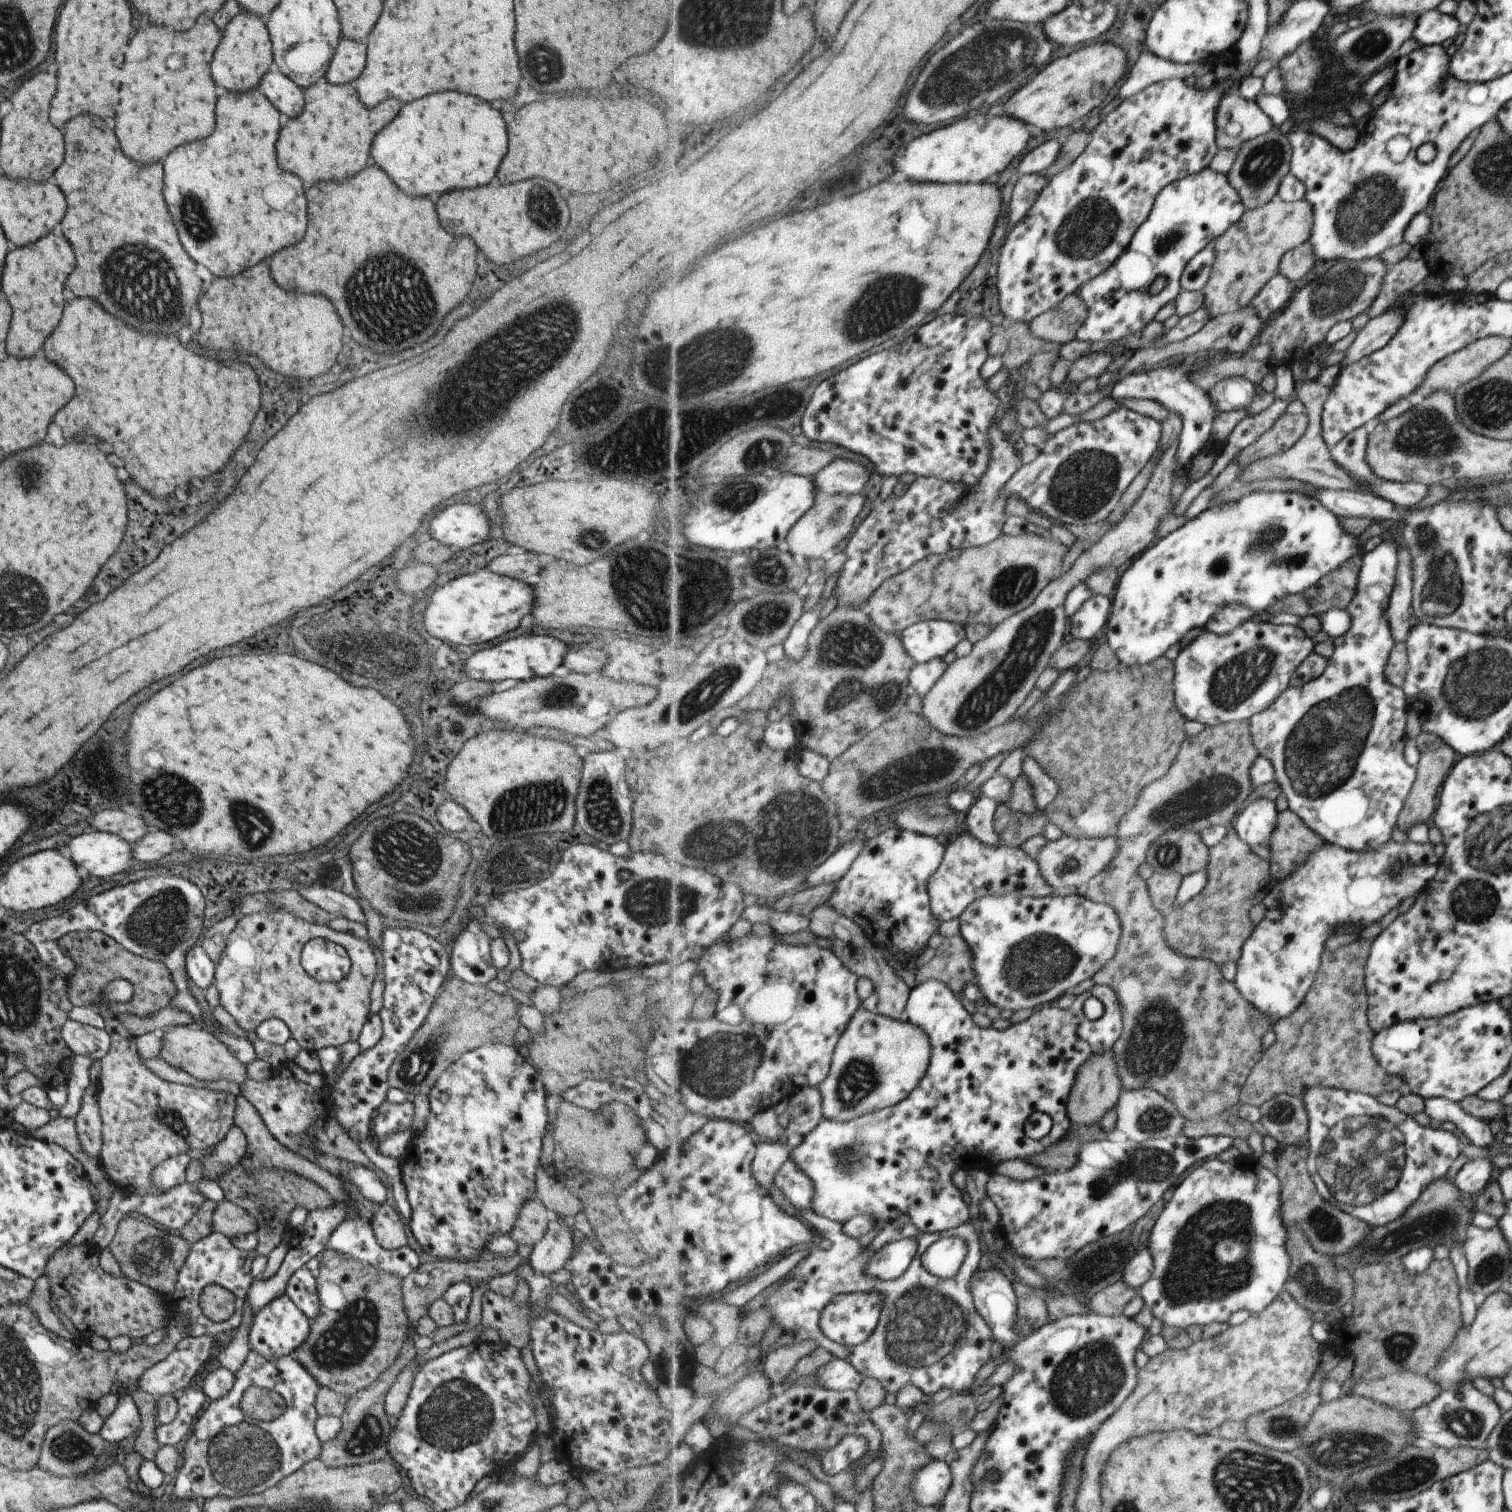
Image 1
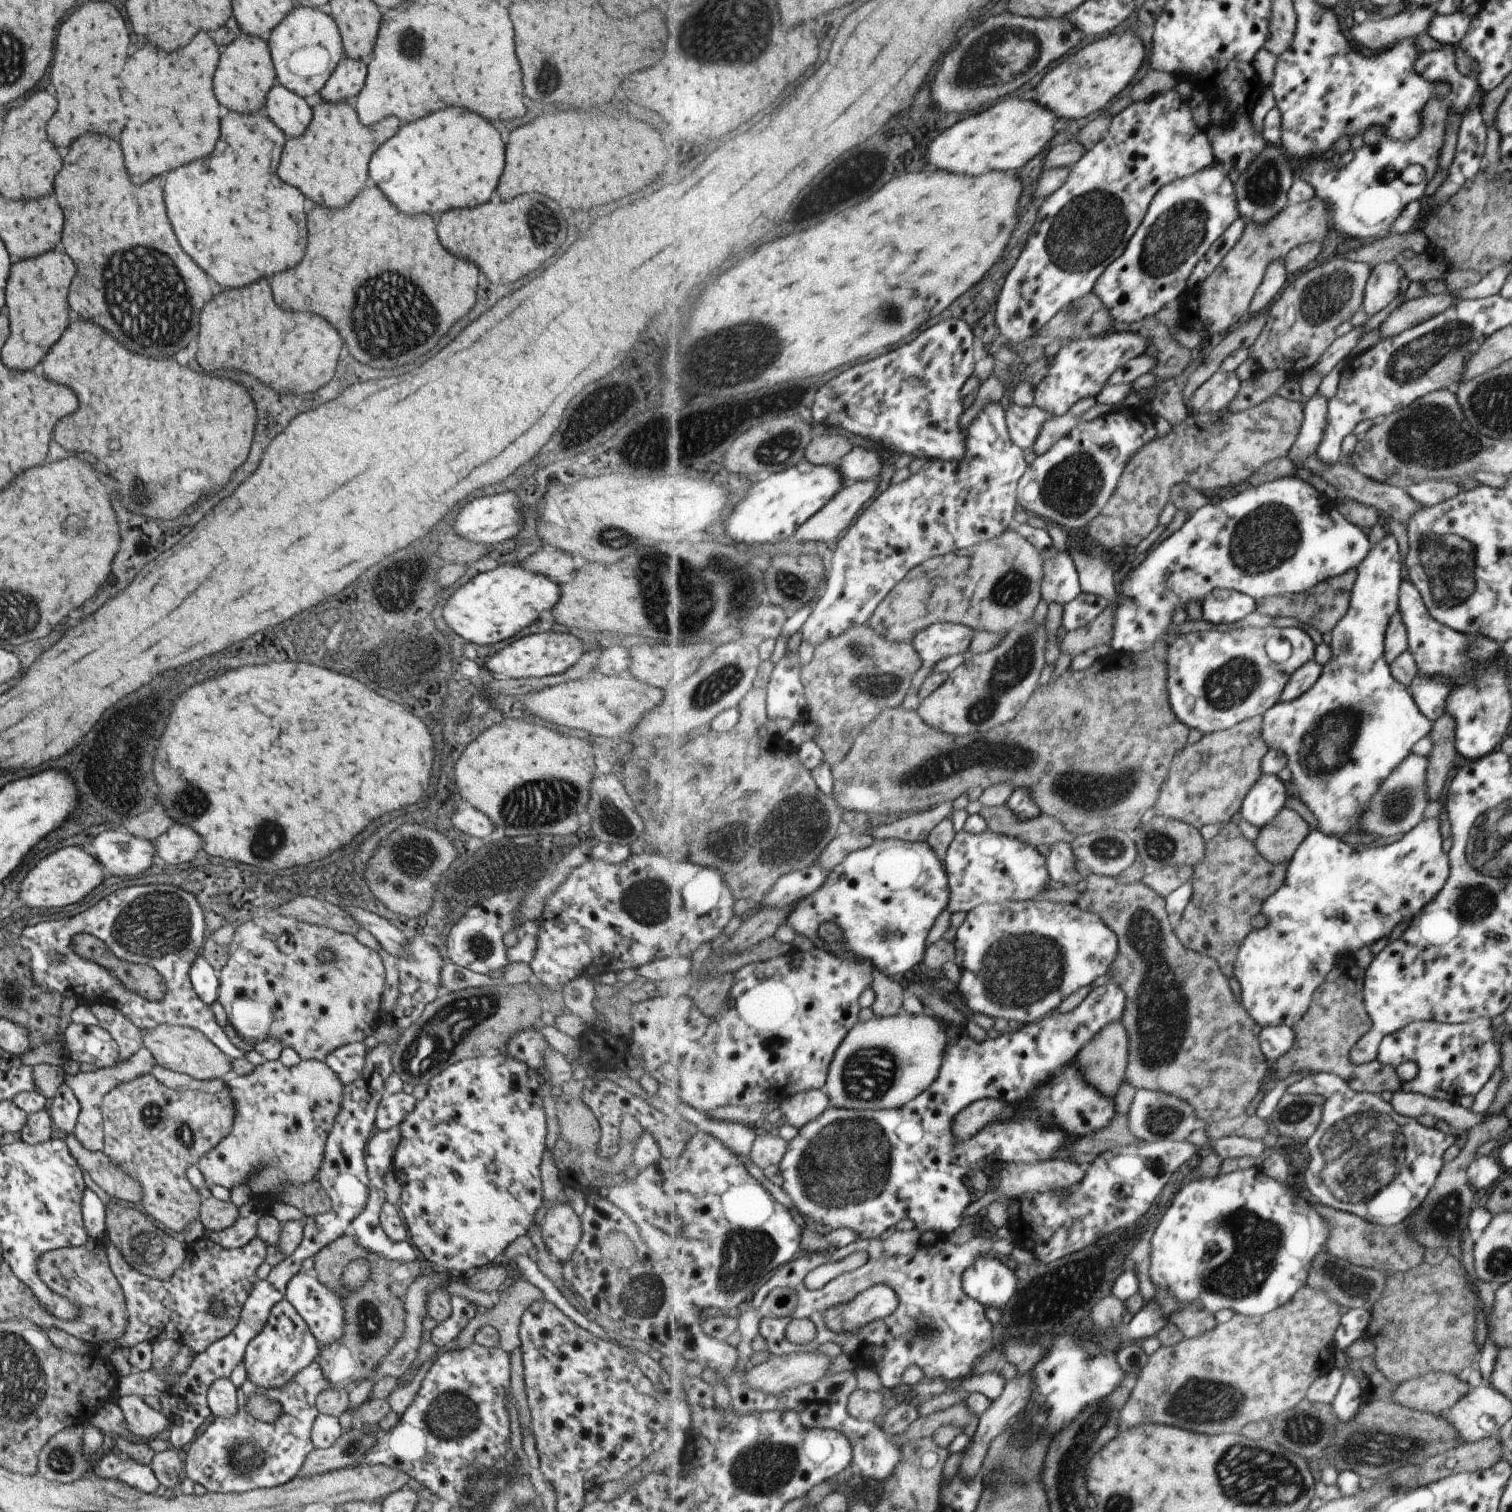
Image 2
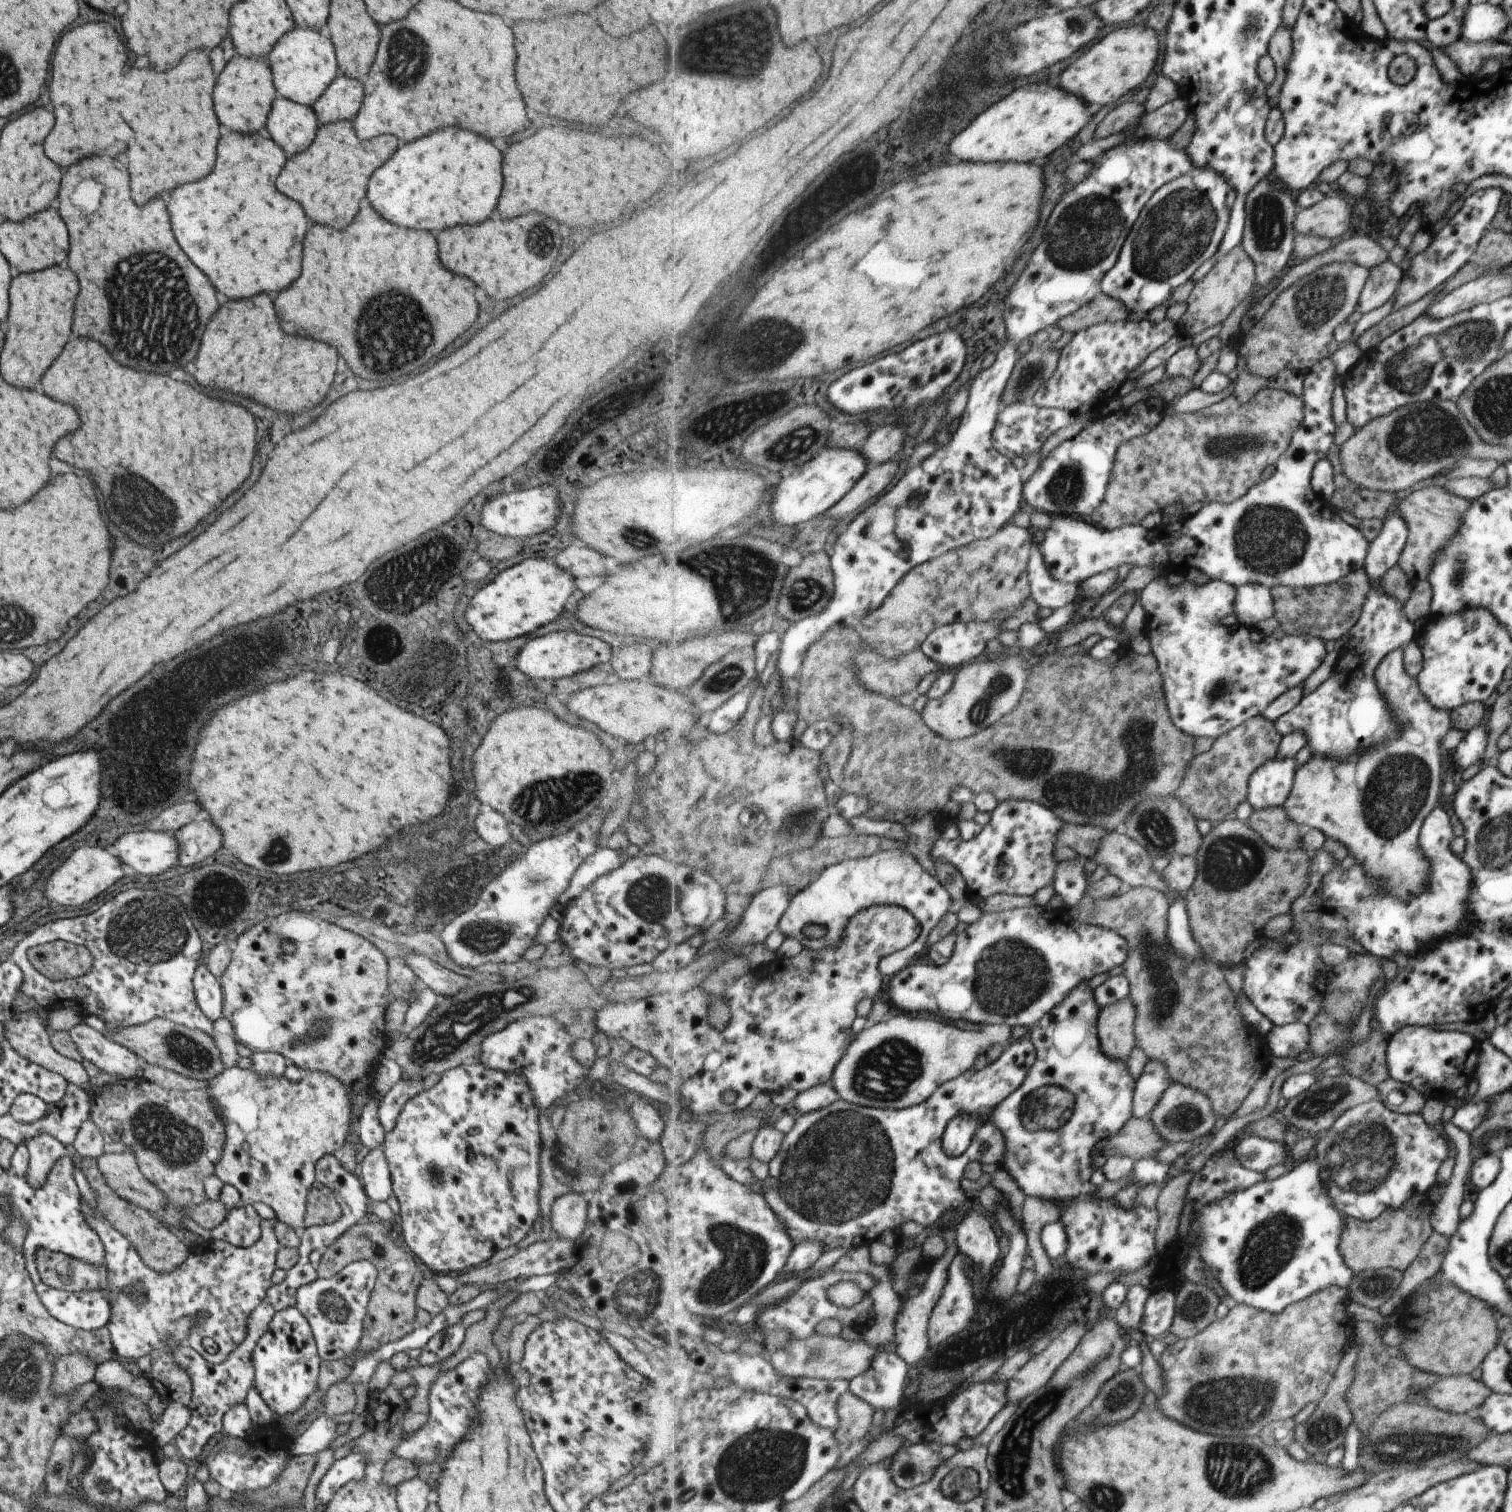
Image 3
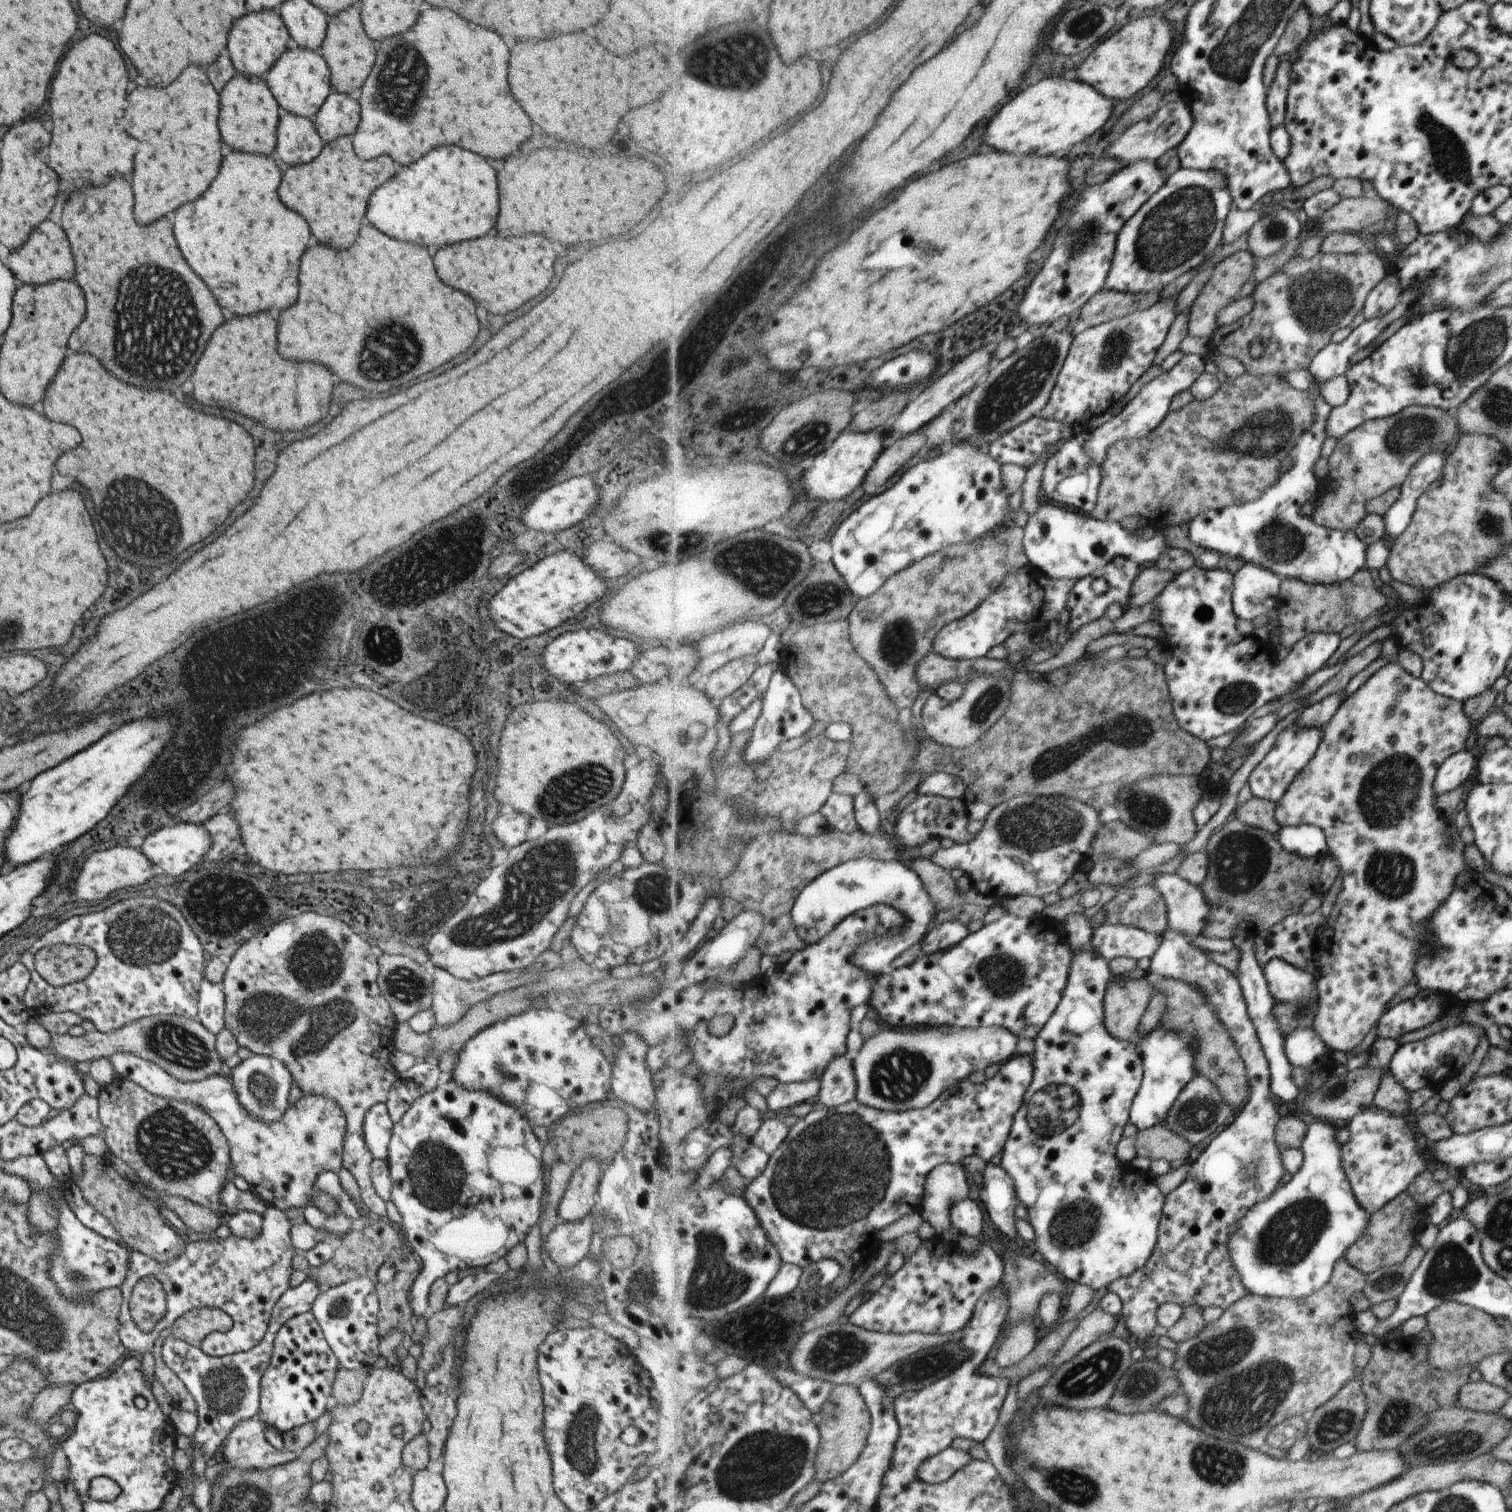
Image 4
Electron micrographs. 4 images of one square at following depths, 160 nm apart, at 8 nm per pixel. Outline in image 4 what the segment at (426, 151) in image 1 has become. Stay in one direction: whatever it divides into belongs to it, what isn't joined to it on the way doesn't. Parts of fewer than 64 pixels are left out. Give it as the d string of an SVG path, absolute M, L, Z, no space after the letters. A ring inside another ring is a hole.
M457 146L435 148L411 166L399 170L395 178L387 180L371 194L365 212L367 222L383 234L433 252L445 244L487 234L495 224L495 216L495 172L481 156Z

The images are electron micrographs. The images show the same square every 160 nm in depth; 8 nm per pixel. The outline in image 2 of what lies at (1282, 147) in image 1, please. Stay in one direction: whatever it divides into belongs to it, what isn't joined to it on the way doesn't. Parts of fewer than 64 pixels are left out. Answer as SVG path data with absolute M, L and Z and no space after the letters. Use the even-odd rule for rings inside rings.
M1268 144L1260 157L1257 157L1246 171L1240 173L1235 183L1236 193L1240 203L1240 213L1248 221L1265 225L1277 218L1277 215L1283 213L1290 205L1288 194L1296 176L1291 170L1289 160L1281 145Z

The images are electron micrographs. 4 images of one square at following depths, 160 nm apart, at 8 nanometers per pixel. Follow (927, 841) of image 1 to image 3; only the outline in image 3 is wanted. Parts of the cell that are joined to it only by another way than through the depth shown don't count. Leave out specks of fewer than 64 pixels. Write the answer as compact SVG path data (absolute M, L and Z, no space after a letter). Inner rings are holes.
M899 847L899 850L885 850L872 856L846 859L825 870L817 881L793 897L778 928L786 937L799 941L803 948L825 950L837 948L841 942L845 942L849 922L853 922L853 918L864 910L875 905L905 908L919 920L922 932L913 945L881 960L881 974L896 977L913 964L915 954L923 952L923 948L928 945L929 934L940 925L951 909L951 904L951 896L937 876L929 874L929 870L921 866L920 860L913 852ZM810 925L825 926L827 935L821 939L812 939L806 931Z

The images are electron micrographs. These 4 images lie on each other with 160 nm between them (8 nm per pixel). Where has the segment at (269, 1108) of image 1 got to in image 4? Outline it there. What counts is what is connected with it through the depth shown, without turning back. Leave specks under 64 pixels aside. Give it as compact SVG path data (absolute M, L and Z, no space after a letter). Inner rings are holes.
M115 1053L107 1057L112 1064L114 1074L132 1080L149 1094L164 1098L183 1101L205 1111L220 1128L229 1145L229 1158L232 1177L240 1176L247 1184L249 1191L257 1195L265 1204L274 1206L283 1212L287 1208L305 1208L309 1204L309 1194L316 1176L323 1171L335 1174L342 1167L342 1140L346 1133L346 1118L336 1102L321 1095L302 1095L294 1105L286 1107L283 1116L272 1123L253 1118L236 1099L232 1084L215 1074L207 1078L189 1082L180 1081L167 1074L154 1062L142 1059L131 1053Z

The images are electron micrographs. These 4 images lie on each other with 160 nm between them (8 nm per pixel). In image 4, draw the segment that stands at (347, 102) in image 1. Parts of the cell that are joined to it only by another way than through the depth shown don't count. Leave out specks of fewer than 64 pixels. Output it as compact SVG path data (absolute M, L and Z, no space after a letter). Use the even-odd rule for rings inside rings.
M342 136L326 145L323 144L323 150L313 162L287 168L285 174L281 176L277 196L283 206L305 218L311 234L319 244L327 244L335 250L345 250L357 238L367 198L377 186L387 182L387 178L391 178L393 174L395 164L389 156L379 156L375 160L361 162L353 154L349 138Z

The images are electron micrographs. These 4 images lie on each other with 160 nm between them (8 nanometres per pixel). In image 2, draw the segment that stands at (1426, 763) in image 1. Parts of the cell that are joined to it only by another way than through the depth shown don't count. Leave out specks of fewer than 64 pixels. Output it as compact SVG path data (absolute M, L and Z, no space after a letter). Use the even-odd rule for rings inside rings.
M1445 713L1432 721L1432 729L1429 736L1433 741L1433 747L1428 758L1427 786L1429 801L1439 798L1441 788L1447 780L1449 768L1458 762L1454 747L1454 730L1456 722L1454 718Z

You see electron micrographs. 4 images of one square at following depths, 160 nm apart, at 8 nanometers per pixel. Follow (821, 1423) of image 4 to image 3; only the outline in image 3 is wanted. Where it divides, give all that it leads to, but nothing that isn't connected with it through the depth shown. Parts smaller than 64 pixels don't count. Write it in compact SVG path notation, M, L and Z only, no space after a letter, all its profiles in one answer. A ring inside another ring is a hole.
M850 1391L841 1396L839 1416L841 1416L841 1432L854 1438L863 1437L869 1432L876 1408L863 1398Z

